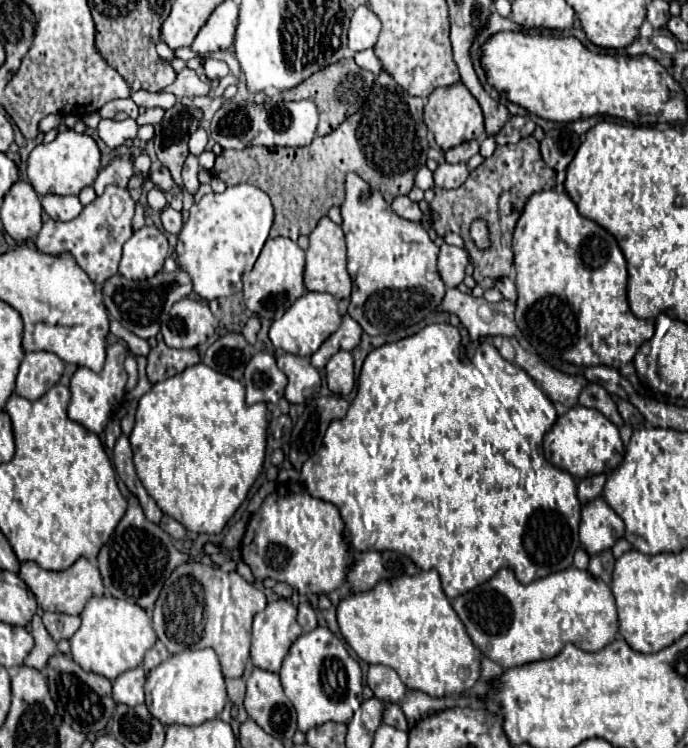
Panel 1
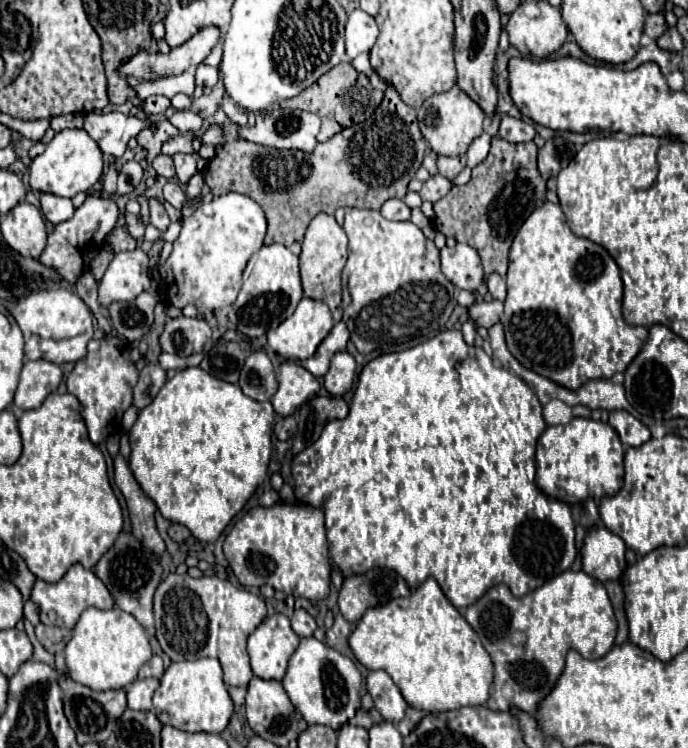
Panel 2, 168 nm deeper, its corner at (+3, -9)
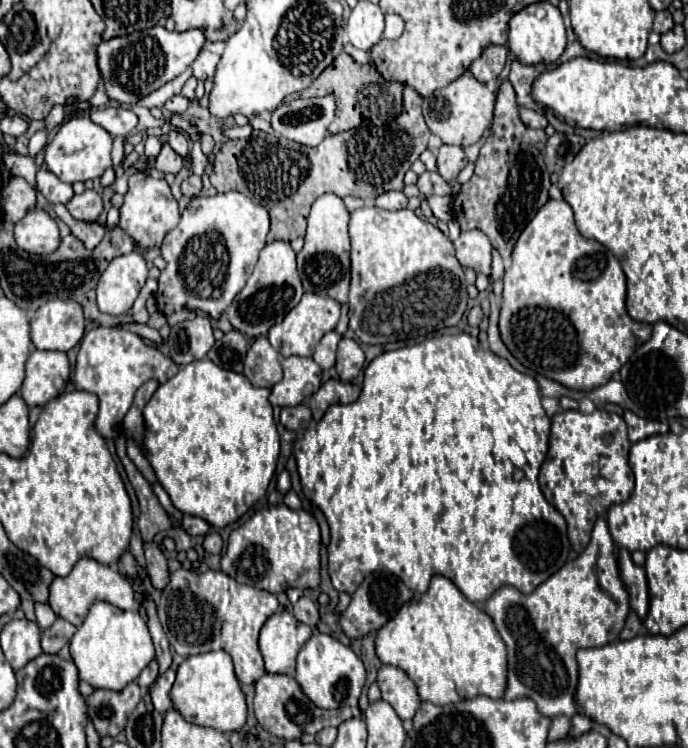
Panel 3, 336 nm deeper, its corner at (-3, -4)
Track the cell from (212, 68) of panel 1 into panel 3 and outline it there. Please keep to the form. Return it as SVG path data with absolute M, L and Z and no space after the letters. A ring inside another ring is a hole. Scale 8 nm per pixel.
M204 46L204 50L198 54L198 58L192 62L192 70L194 70L194 76L198 80L206 80L206 78L212 78L214 76L214 70L216 70L216 64L220 60L220 54L208 50Z

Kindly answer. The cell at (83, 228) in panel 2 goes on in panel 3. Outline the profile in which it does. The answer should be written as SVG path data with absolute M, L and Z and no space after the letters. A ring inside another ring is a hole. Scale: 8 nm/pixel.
M84 190L82 194L74 194L74 198L70 198L66 208L72 214L72 218L92 222L102 212L102 196L94 190Z

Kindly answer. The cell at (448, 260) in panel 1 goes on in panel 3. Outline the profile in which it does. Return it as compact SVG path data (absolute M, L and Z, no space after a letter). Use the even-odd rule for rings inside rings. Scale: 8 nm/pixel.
M468 230L462 232L460 238L454 242L456 258L464 268L474 268L476 272L490 274L490 260L492 260L492 244L482 234L482 230Z

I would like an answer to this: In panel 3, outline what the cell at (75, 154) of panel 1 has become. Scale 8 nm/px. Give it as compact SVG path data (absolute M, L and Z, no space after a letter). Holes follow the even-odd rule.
M88 116L70 118L56 130L52 140L46 144L46 148L44 148L44 154L46 154L44 166L68 184L86 182L86 180L100 178L102 172L108 166L112 166L110 152L112 152L112 136L102 126L92 122Z

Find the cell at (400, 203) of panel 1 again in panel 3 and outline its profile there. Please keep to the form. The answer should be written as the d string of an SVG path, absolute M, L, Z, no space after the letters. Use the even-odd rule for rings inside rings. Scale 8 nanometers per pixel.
M386 192L386 194L380 194L376 200L374 200L374 206L378 208L384 208L384 210L400 210L400 208L406 208L408 206L408 198L402 194L402 192Z

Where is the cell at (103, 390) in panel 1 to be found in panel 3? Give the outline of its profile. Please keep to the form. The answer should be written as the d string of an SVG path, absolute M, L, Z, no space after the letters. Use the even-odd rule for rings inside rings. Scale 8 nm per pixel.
M94 326L84 334L80 342L74 382L78 390L92 392L100 398L100 412L96 418L96 430L100 436L114 440L122 430L122 418L132 406L134 392L146 380L166 382L178 372L178 366L164 356L156 346L146 344L138 334L120 330L120 328L104 328Z

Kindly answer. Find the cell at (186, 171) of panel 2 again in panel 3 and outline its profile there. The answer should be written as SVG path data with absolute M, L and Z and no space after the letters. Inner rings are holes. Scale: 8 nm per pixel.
M170 130L168 132L168 144L180 154L180 156L186 156L188 154L188 138L178 132L178 130Z

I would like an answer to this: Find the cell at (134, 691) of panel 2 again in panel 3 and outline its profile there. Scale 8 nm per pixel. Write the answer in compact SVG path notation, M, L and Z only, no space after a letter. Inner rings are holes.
M168 670L166 674L162 674L158 680L156 680L156 684L152 686L152 704L154 704L154 708L158 710L158 712L166 712L166 710L170 710L172 708L172 700L170 700L170 688L172 688L172 684L174 684L174 678L176 678L176 670Z

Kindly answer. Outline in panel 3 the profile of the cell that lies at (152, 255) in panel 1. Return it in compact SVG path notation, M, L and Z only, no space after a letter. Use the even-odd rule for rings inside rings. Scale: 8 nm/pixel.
M138 250L114 258L96 286L100 312L106 312L110 316L126 314L132 308L140 288L144 286L146 276L148 268Z

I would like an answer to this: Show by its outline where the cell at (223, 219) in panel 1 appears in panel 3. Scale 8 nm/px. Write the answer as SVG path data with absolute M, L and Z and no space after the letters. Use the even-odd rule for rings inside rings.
M240 192L192 198L182 212L180 224L166 234L160 246L166 268L160 272L158 292L154 296L158 310L162 314L172 314L192 308L218 318L252 274L258 252L266 244L268 226L268 212ZM222 260L228 260L224 274Z

